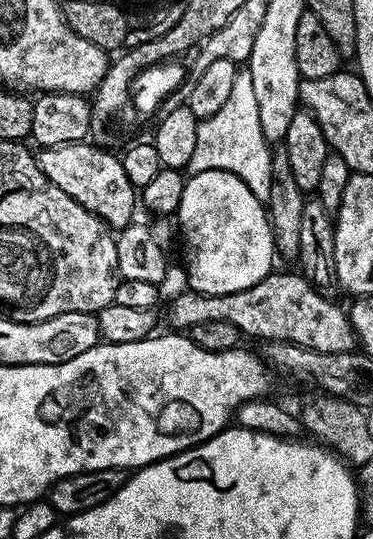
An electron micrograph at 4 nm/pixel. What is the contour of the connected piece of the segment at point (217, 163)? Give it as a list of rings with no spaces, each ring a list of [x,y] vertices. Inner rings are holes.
[[[246,68],[236,71],[234,88],[226,104],[214,112],[214,116],[198,121],[198,140],[194,144],[194,156],[186,167],[189,175],[198,172],[221,170],[238,176],[262,200],[270,196],[270,168],[272,150],[270,143],[262,136],[262,124],[258,120],[258,99],[254,96],[254,84],[250,81],[250,72]]]

